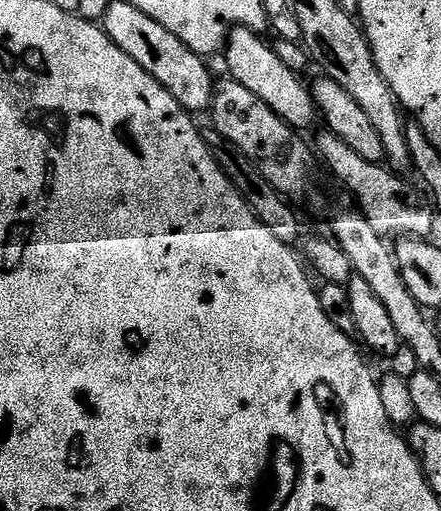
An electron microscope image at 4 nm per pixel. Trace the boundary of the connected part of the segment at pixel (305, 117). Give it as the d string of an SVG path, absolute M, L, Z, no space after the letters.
M252 29L232 30L223 50L230 68L229 77L251 91L251 95L258 97L264 105L271 107L271 111L282 117L290 130L307 128L313 117L315 121L318 116L310 90L301 86L302 78L291 72L279 59L279 55L275 55L273 48L264 45L261 40Z

